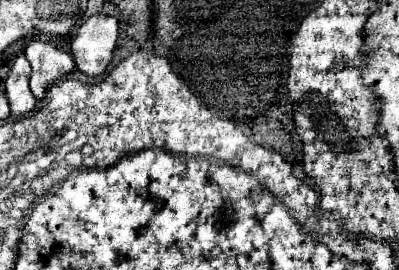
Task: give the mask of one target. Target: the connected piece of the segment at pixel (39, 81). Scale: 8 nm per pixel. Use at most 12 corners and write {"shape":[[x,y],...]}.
{"shape":[[42,40],[26,46],[30,90],[46,90],[74,70],[70,54]]}

